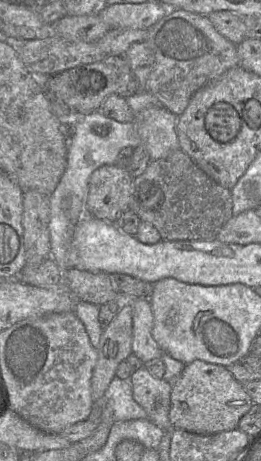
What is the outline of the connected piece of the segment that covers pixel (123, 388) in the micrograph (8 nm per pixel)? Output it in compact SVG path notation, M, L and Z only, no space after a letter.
M115 376L103 398L95 402L95 404L100 404L100 406L102 406L102 413L104 406L109 405L112 407L115 422L148 418L148 414L145 409L141 407L133 398L133 387L130 378L121 379Z

